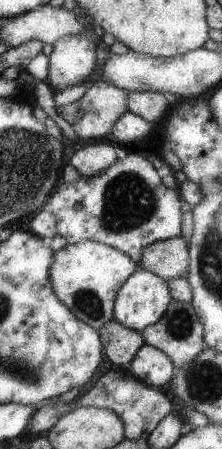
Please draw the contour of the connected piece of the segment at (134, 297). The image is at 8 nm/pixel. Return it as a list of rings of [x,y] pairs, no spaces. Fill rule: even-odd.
[[[140,266],[120,288],[115,319],[143,332],[167,315],[173,300],[170,283]]]

